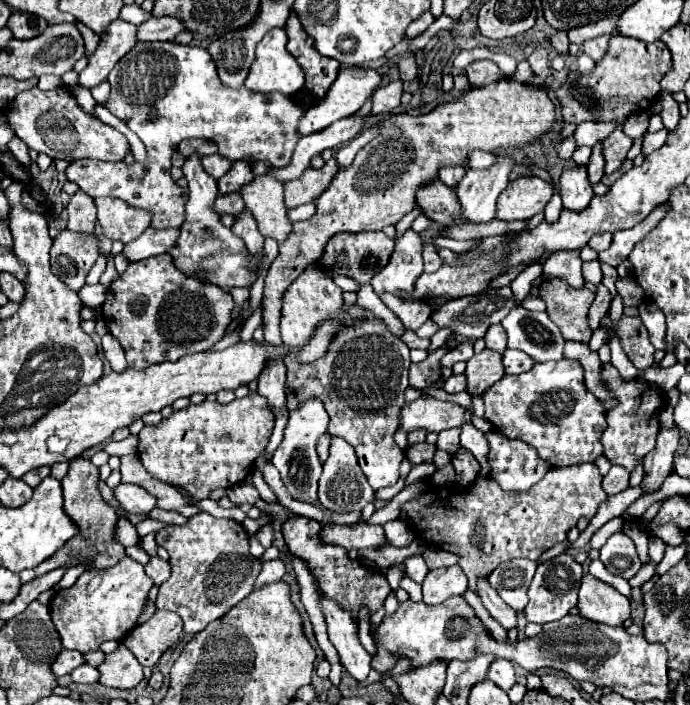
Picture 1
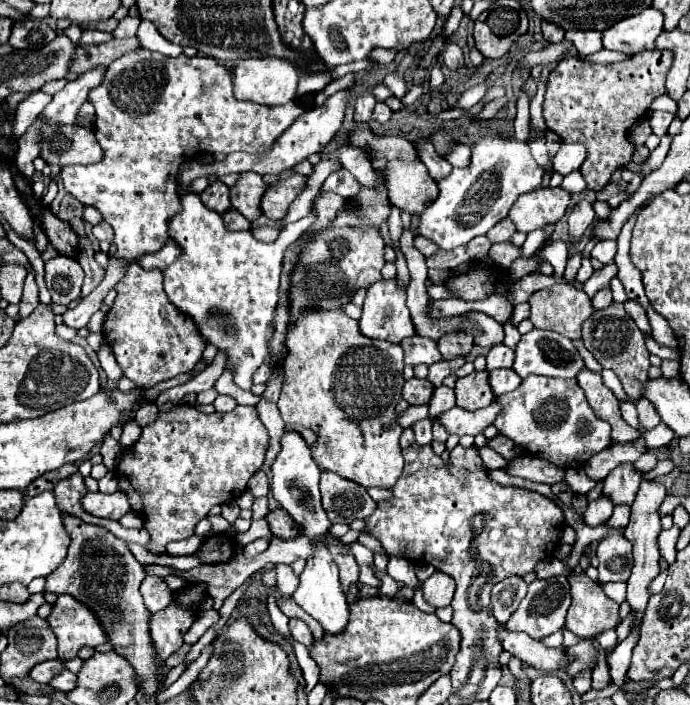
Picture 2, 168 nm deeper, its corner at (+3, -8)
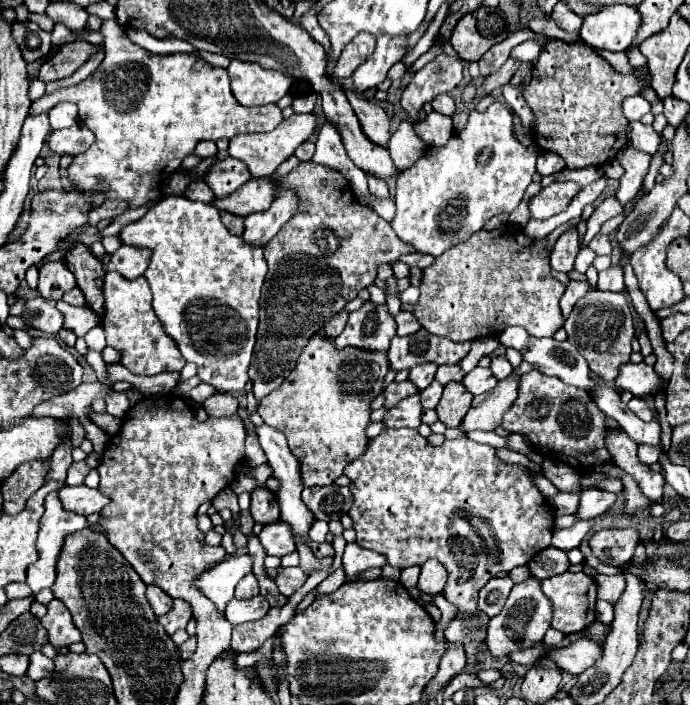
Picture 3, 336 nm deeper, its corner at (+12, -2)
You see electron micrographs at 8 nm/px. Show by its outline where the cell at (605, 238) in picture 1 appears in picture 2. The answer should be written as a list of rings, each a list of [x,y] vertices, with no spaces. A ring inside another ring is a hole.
[[[599,240],[595,244],[595,248],[591,250],[591,258],[597,258],[599,262],[609,264],[609,262],[613,262],[615,252],[617,252],[617,242],[615,240]]]

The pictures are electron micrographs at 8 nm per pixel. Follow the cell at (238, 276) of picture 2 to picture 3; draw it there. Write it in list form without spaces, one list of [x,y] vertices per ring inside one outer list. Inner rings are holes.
[[[166,196],[154,204],[140,220],[130,222],[120,232],[122,244],[152,250],[150,264],[144,272],[154,294],[152,308],[164,326],[164,332],[176,342],[186,362],[198,366],[198,378],[224,392],[242,390],[248,382],[248,368],[258,328],[258,298],[264,284],[264,248],[244,244],[240,236],[232,236],[220,222],[220,210],[212,204],[192,202],[184,196]]]

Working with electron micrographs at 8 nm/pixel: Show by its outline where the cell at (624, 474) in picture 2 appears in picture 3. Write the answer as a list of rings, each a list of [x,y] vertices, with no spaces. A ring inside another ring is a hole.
[[[586,488],[580,494],[580,506],[576,510],[576,516],[578,520],[592,520],[604,514],[614,502],[616,502],[616,494],[610,494],[598,488]]]

